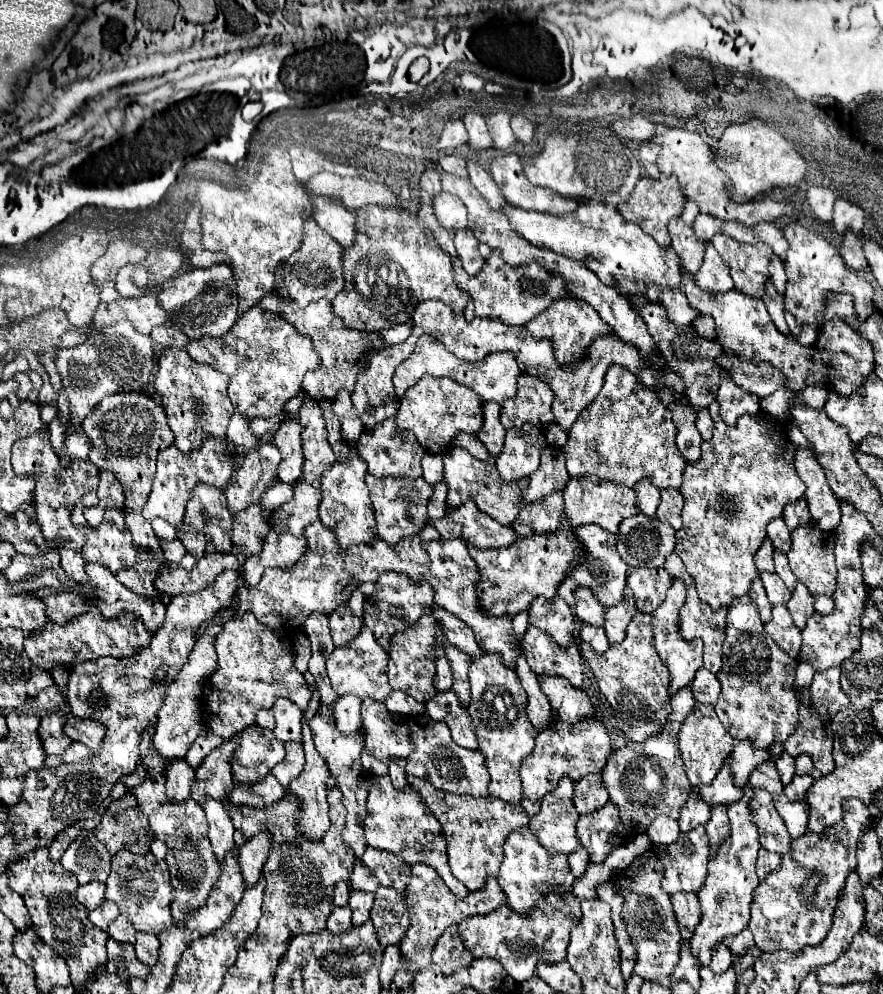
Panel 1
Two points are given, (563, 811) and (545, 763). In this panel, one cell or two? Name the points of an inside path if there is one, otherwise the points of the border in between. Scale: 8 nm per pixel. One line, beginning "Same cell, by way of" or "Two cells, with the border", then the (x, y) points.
Two cells, with the border (531, 817), (538, 814), (544, 796), (548, 792), (555, 790), (562, 778), (571, 778), (573, 783)

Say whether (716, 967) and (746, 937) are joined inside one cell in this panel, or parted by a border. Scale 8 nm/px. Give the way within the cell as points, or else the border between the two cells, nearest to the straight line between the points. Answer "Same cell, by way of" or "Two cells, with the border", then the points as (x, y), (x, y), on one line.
Two cells, with the border (722, 941), (733, 952), (734, 956)

